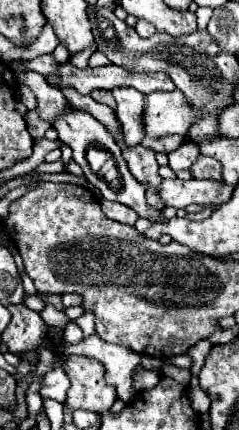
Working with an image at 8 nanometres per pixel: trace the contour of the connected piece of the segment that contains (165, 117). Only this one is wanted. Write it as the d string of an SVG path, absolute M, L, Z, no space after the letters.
M179 90L151 92L145 96L141 120L149 138L163 138L171 134L187 136L193 118L195 110Z

